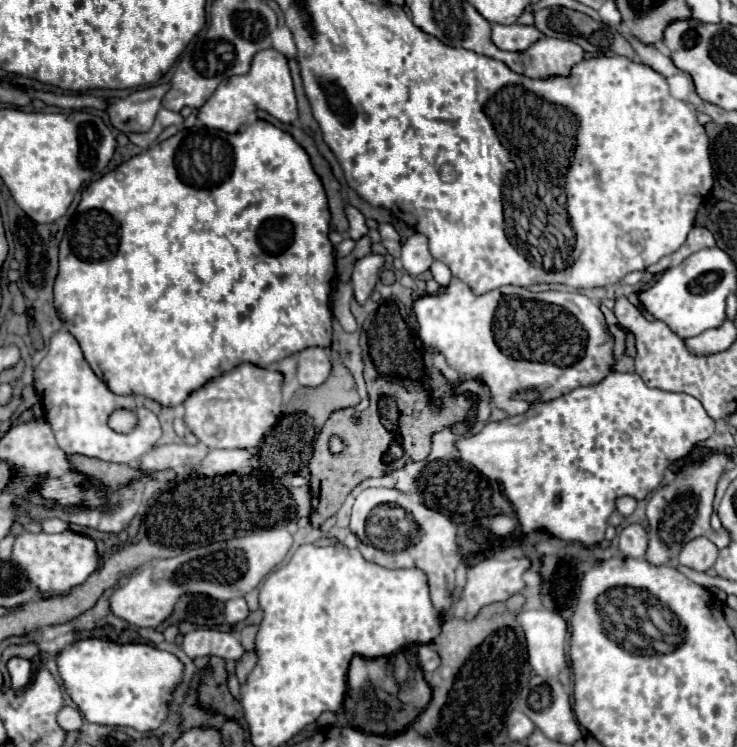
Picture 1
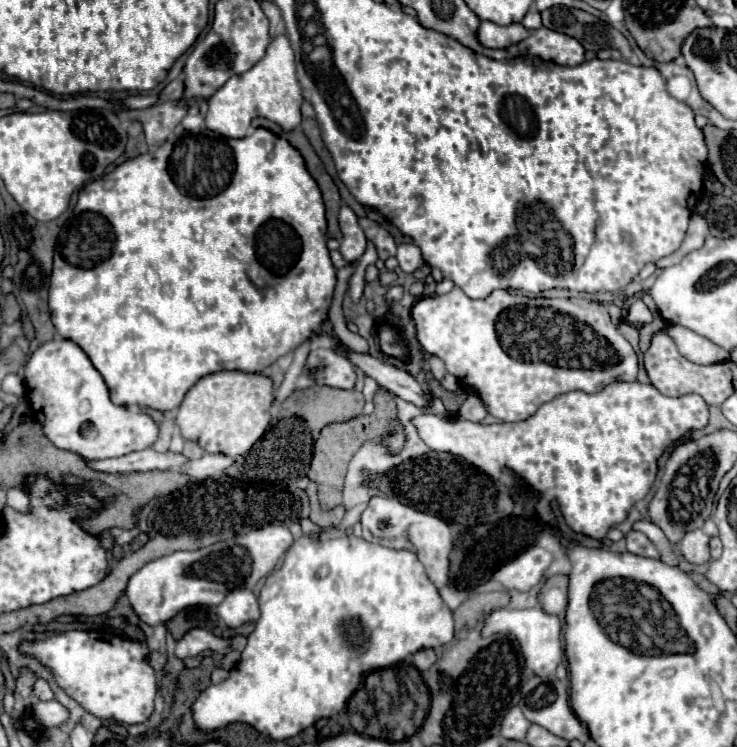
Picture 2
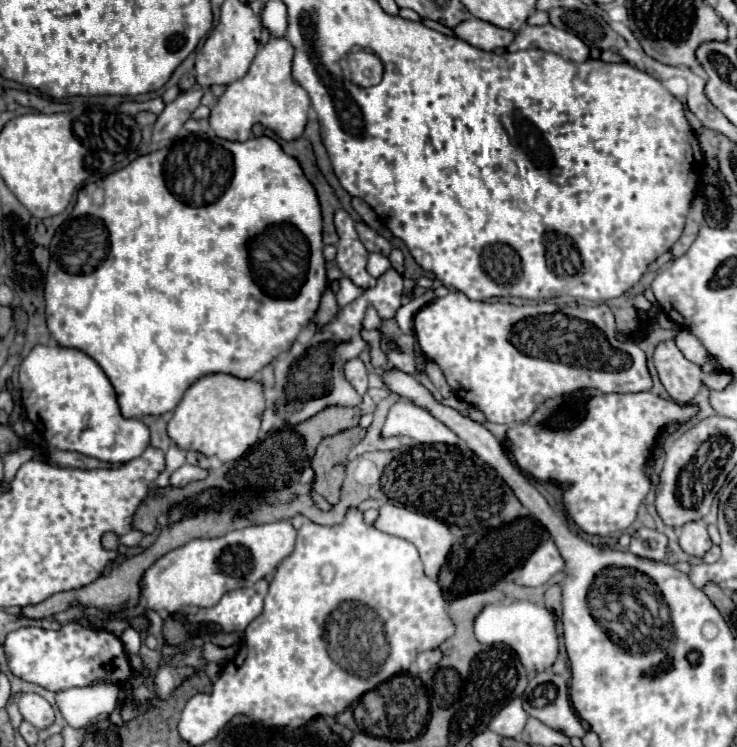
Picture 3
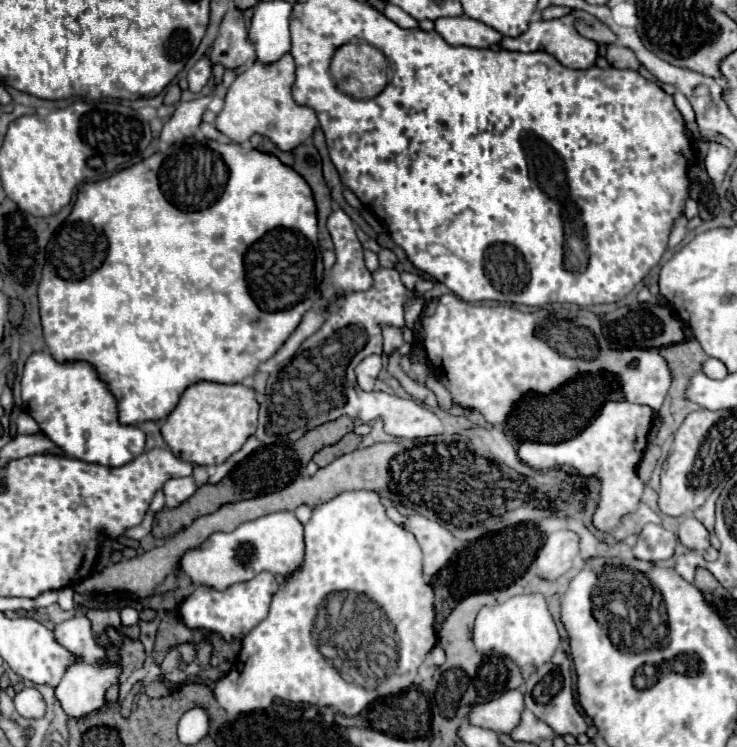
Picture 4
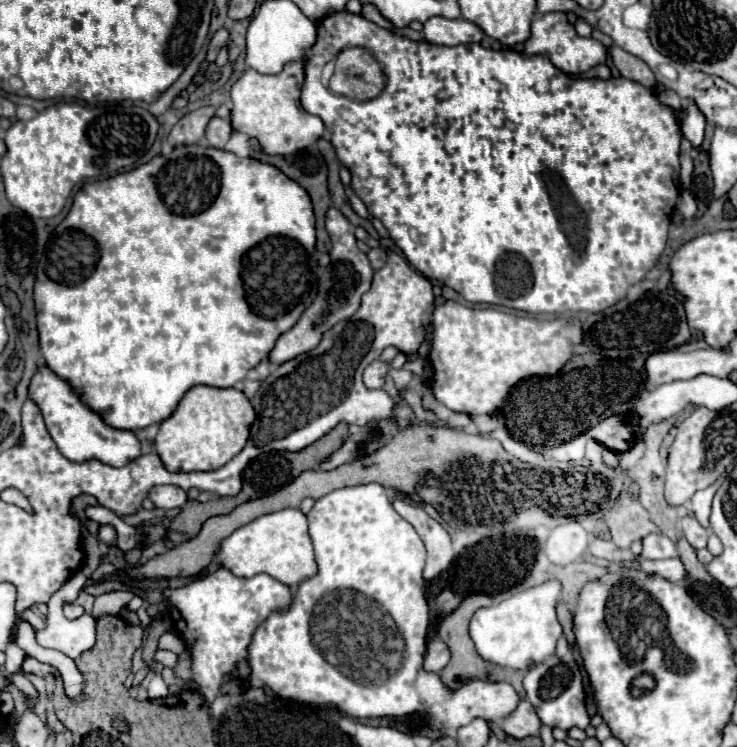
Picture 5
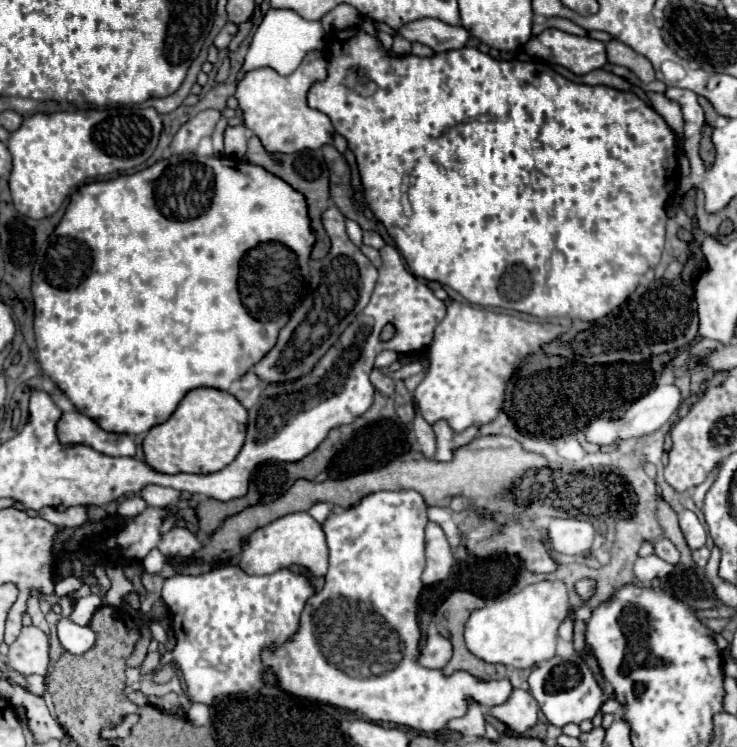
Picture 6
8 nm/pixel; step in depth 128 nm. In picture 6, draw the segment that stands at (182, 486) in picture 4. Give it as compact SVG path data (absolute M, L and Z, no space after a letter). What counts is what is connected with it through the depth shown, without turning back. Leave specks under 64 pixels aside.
M146 486L142 488L140 496L146 500L148 506L154 506L154 508L166 508L174 502L180 500L180 492L174 490L174 488L164 488L164 486Z

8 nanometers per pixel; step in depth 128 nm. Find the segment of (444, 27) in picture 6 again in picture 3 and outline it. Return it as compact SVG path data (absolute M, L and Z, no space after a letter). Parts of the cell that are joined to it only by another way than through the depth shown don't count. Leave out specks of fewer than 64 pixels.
M470 18L462 24L458 24L454 28L456 36L480 50L496 50L496 48L506 48L514 38L516 38L516 32L512 30L504 30L504 28L498 28L490 22L484 22L484 20L478 20L478 18Z

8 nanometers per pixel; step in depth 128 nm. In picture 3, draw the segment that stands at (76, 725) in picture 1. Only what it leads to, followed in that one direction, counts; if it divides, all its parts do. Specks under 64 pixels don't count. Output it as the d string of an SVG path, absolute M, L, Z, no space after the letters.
M22 694L18 700L18 708L22 718L38 730L46 730L54 724L54 708L40 694Z

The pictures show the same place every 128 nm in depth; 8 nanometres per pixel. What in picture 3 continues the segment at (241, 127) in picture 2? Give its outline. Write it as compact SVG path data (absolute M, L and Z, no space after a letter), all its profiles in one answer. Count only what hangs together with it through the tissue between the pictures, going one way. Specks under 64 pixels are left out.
M270 38L262 46L250 66L250 72L244 78L226 86L224 94L212 108L208 122L216 136L224 140L244 142L250 138L250 130L256 122L272 128L284 140L294 140L304 132L310 98L292 76L292 56L294 48L286 38Z

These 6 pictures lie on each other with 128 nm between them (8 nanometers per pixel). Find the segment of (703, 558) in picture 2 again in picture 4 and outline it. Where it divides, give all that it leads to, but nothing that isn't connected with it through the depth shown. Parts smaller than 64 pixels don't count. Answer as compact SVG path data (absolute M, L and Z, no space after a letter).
M686 516L680 524L680 532L678 532L680 542L696 552L702 552L706 548L710 548L710 534L708 530L702 526L702 522L698 522L694 516Z

